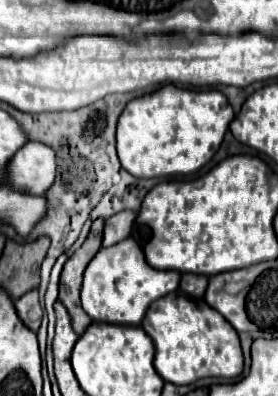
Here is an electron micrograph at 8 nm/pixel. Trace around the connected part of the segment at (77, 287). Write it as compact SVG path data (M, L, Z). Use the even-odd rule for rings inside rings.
M99 218L93 222L91 232L87 236L87 240L83 242L83 246L65 262L65 268L61 272L61 286L59 286L59 300L67 306L71 320L73 320L73 330L81 336L85 332L85 328L93 322L85 310L81 308L81 300L79 300L79 292L81 292L81 280L83 280L83 272L87 268L87 264L91 262L91 258L99 252L101 248L101 232L103 232L103 224L105 220Z

